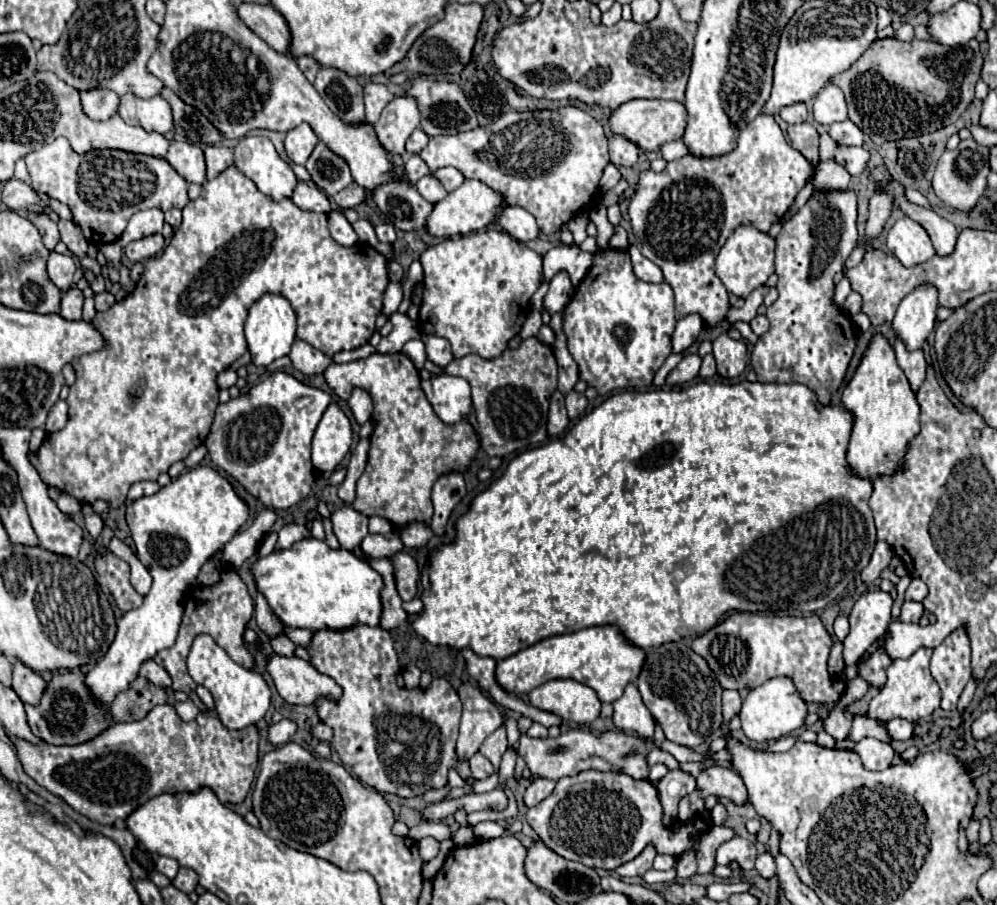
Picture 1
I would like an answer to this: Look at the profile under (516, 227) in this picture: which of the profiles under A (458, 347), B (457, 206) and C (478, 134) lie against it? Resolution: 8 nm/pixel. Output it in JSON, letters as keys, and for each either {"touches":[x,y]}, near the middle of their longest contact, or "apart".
{"A":{"touches":[511,237]},"B":{"touches":[500,214]},"C":{"touches":[530,213]}}

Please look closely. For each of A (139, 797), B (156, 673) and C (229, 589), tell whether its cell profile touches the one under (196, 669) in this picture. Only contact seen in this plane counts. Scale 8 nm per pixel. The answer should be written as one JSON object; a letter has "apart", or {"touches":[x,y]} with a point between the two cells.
{"A":{"touches":[228,727]},"B":"apart","C":{"touches":[220,647]}}

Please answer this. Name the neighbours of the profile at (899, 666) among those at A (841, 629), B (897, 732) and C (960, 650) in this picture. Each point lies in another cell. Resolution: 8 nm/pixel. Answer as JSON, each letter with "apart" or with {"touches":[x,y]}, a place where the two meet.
{"A":"apart","B":{"touches":[901,717]},"C":{"touches":[934,678]}}

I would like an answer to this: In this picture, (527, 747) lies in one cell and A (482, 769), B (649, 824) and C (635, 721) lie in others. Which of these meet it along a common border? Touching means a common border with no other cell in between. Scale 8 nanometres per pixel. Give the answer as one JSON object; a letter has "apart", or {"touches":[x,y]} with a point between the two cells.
{"A":"apart","B":{"touches":[604,771]},"C":{"touches":[645,737]}}

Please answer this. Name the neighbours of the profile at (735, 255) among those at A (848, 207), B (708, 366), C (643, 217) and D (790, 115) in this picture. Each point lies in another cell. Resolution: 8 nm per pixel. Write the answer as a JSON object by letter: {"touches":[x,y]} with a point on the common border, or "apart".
{"A":{"touches":[774,255]},"B":"apart","C":{"touches":[723,245]},"D":"apart"}

